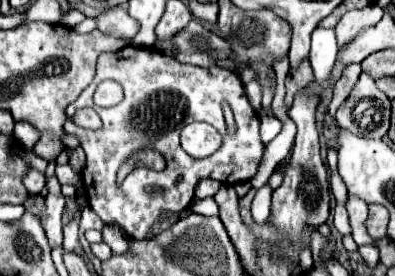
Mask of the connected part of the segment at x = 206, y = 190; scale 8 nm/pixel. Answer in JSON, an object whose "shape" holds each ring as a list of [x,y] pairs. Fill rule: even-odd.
{"shape":[[[203,179],[197,189],[195,189],[195,197],[197,199],[205,199],[205,197],[213,197],[217,191],[219,191],[221,183],[215,181],[215,179]]]}

